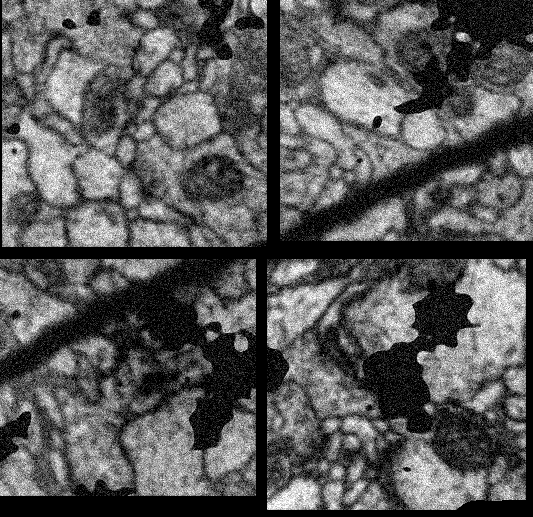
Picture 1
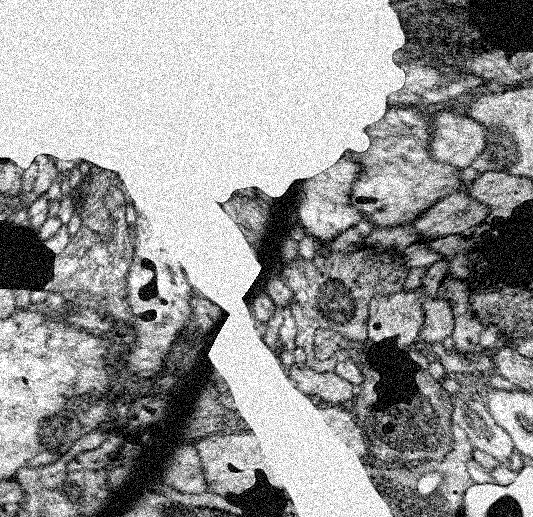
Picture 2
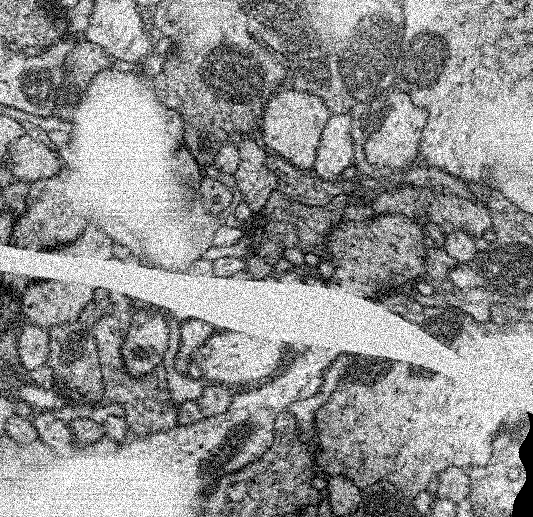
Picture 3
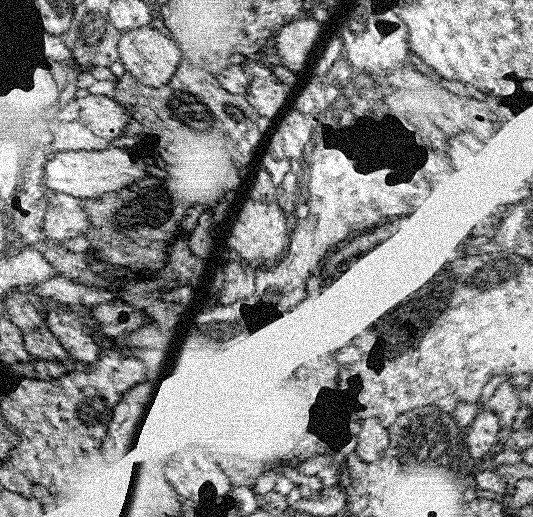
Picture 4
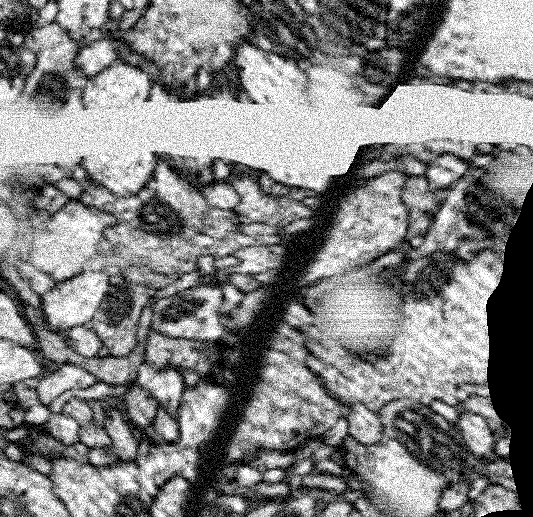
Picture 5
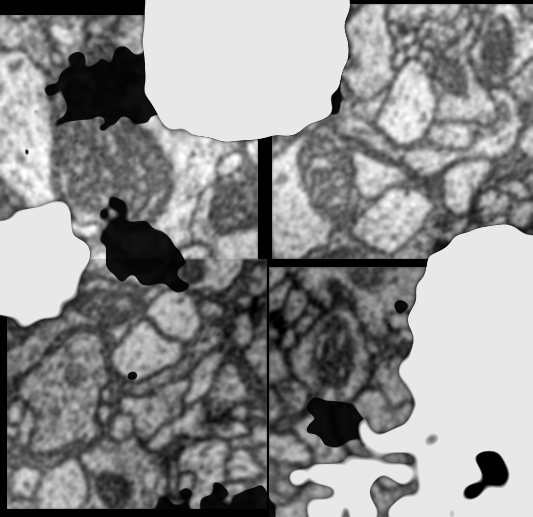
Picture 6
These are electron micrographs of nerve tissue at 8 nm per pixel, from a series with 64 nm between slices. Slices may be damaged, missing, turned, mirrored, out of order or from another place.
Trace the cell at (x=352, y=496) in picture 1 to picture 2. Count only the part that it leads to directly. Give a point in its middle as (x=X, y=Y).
(x=28, y=174)

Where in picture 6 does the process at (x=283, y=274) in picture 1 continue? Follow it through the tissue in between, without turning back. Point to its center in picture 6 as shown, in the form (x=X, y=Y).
(x=381, y=276)

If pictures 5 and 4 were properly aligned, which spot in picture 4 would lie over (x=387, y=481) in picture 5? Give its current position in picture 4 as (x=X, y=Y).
(x=377, y=502)

